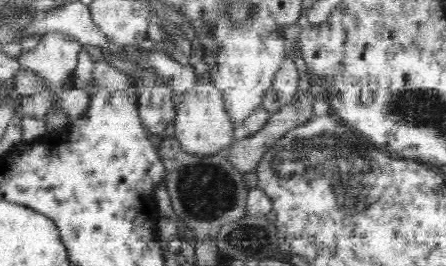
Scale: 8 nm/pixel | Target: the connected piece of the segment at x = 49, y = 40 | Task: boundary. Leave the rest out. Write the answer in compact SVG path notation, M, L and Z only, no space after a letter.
M50 32L41 36L39 43L35 48L23 53L17 57L20 68L34 71L34 74L44 79L44 85L48 90L53 92L63 88L63 84L72 76L78 60L78 54L82 50L83 45L74 38L59 34L58 32Z

